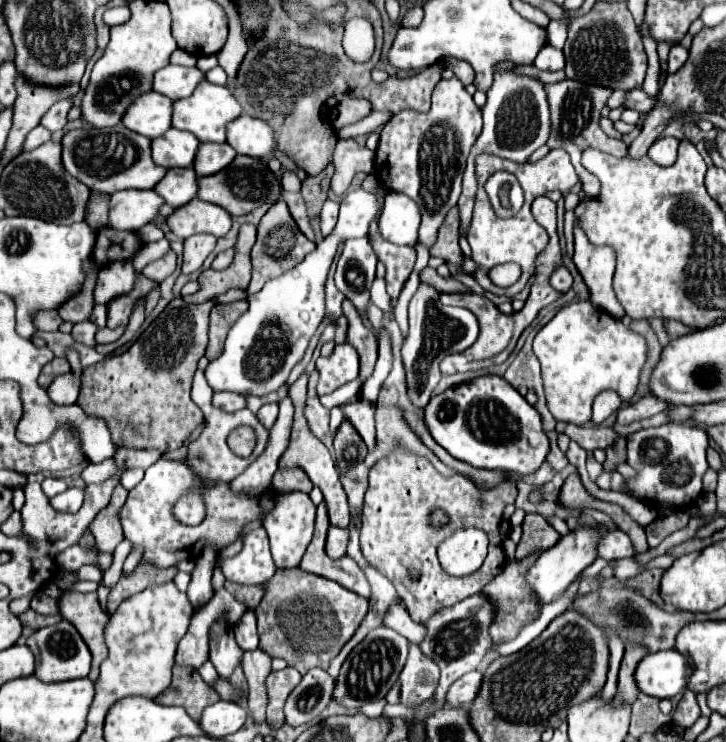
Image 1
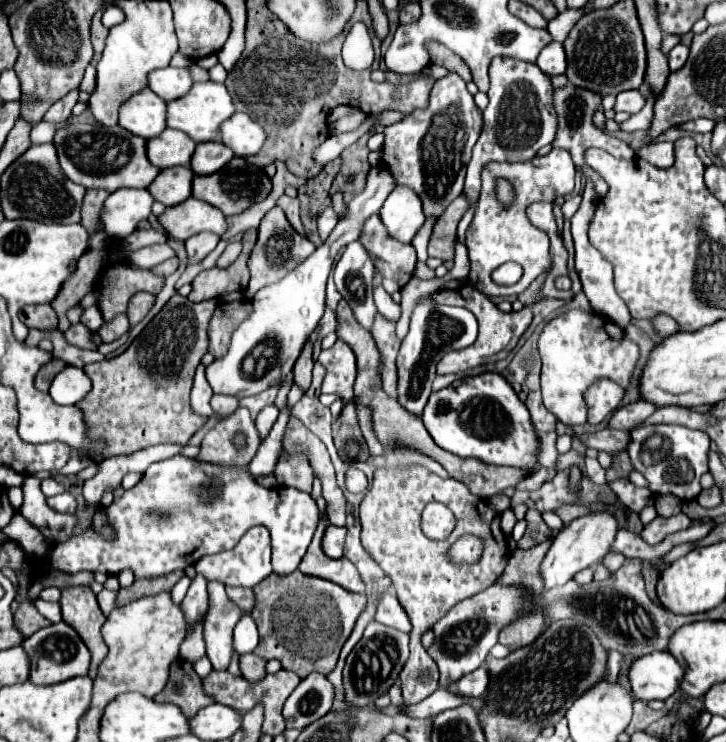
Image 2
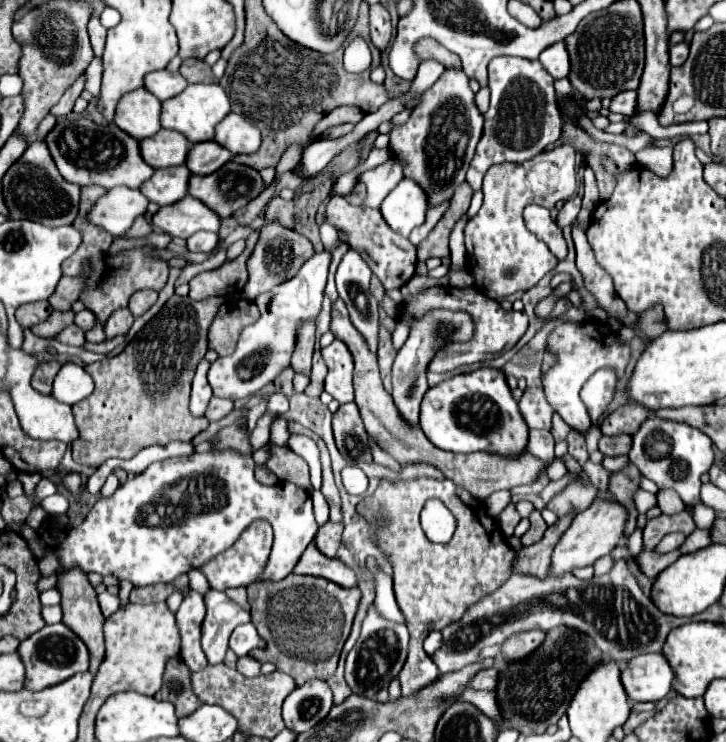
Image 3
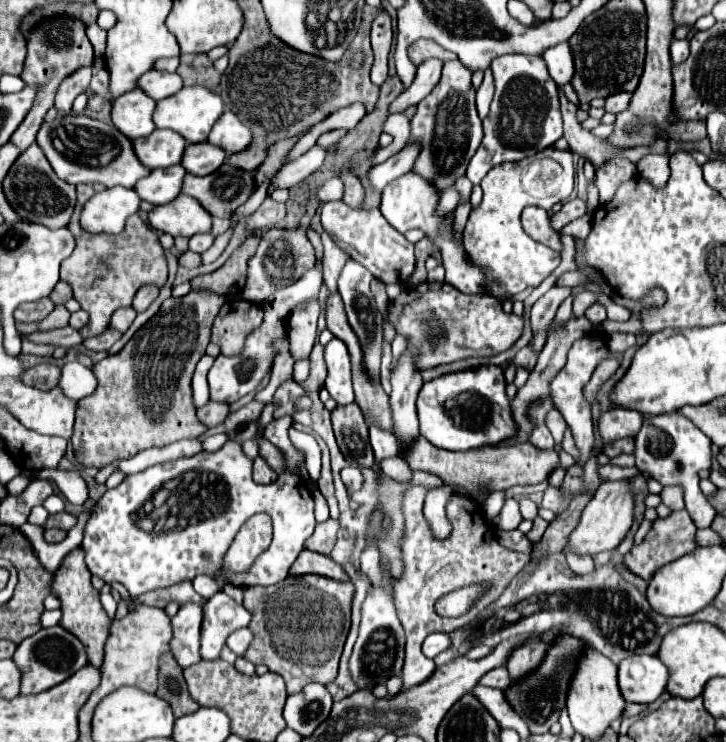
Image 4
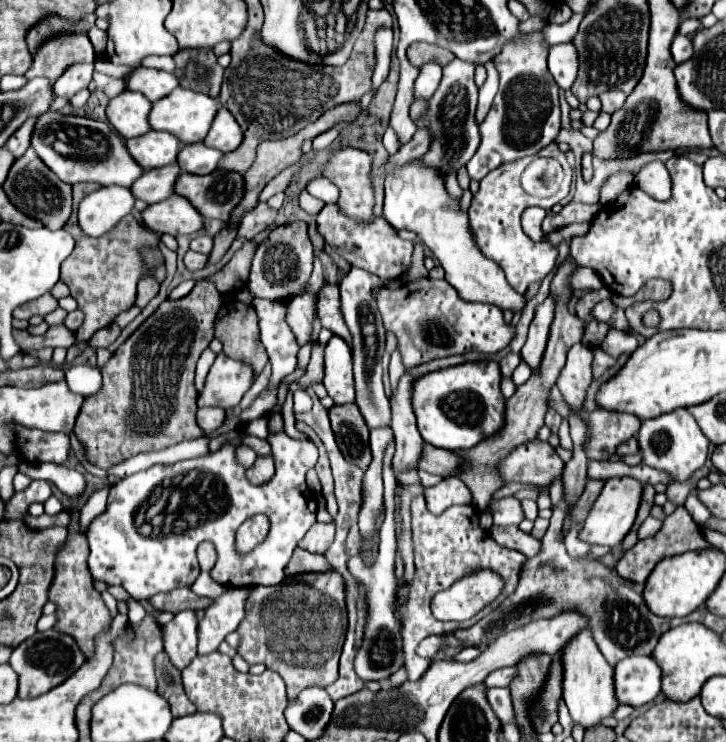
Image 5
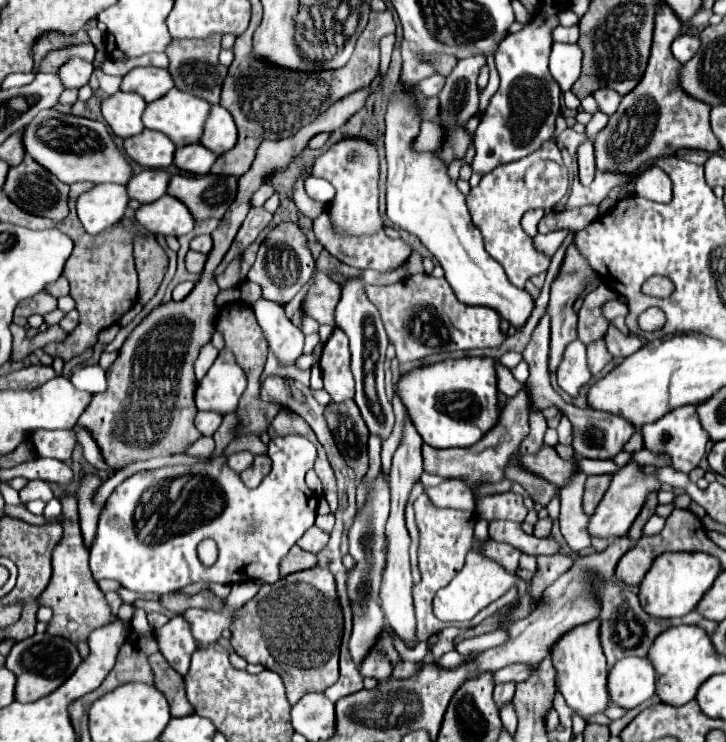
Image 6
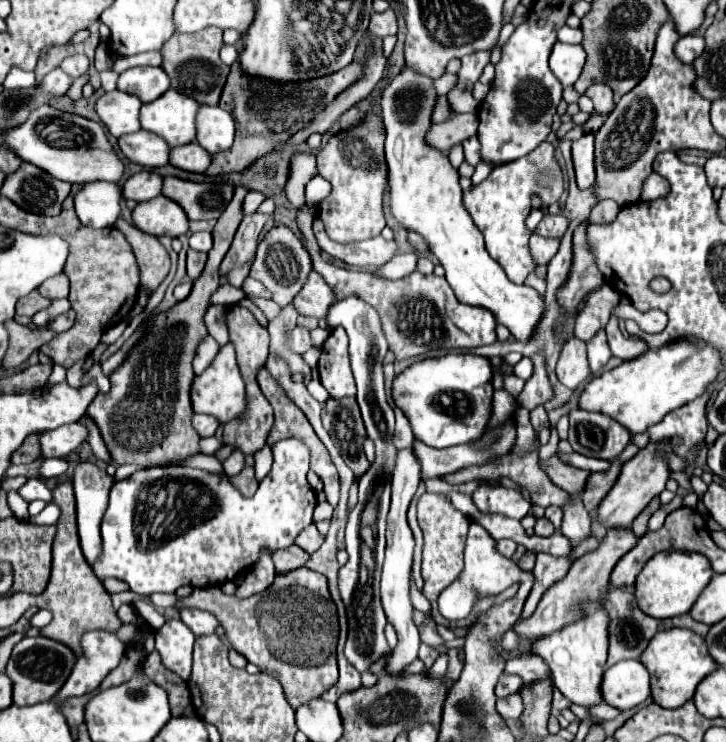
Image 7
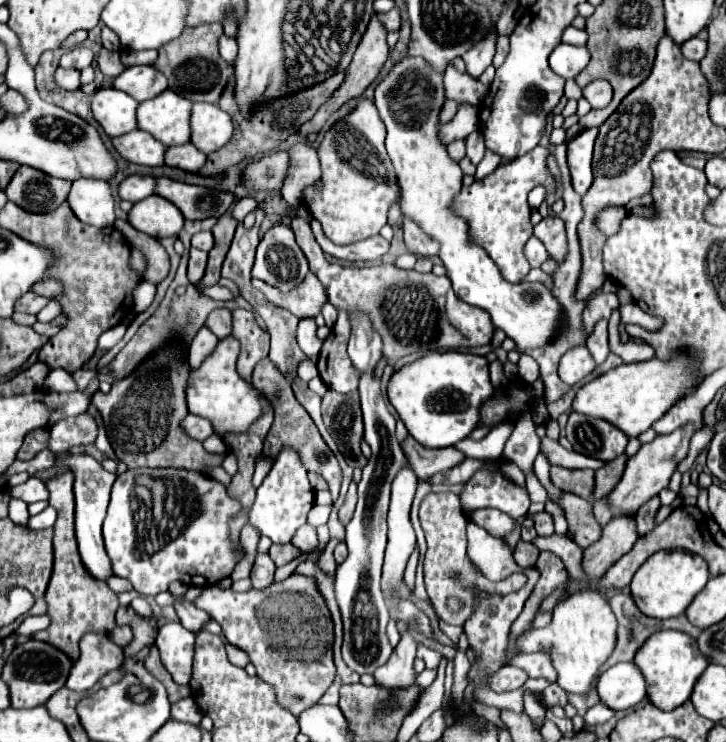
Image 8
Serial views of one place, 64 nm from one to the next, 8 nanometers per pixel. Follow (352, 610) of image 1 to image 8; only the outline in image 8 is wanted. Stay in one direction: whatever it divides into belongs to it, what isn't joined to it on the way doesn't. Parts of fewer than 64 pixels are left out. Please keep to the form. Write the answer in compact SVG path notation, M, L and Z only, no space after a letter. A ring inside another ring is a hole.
M292 574L288 580L260 592L232 592L208 586L194 600L194 606L218 620L226 640L250 656L256 674L276 688L280 704L294 716L298 716L302 708L316 704L334 682L334 622L326 600L316 588L316 580L310 576ZM284 586L288 586L288 590L284 590ZM276 592L296 592L296 600Z

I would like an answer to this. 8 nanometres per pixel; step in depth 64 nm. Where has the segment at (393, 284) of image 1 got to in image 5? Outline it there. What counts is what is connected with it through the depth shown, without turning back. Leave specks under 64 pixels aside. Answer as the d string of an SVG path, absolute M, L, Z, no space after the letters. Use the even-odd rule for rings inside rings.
M326 204L320 214L316 216L318 230L324 236L324 240L340 254L344 256L352 266L364 268L380 278L402 278L412 264L412 242L402 240L398 232L380 216L372 218L370 222L358 222L346 214L340 214L336 204Z

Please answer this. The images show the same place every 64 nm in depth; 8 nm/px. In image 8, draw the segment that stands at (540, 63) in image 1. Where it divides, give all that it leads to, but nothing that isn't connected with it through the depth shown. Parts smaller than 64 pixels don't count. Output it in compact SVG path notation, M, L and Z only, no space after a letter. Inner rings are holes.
M560 42L550 54L550 68L564 80L570 80L570 78L576 78L576 74L584 70L588 60L590 56L588 56L586 46L570 46L570 44Z

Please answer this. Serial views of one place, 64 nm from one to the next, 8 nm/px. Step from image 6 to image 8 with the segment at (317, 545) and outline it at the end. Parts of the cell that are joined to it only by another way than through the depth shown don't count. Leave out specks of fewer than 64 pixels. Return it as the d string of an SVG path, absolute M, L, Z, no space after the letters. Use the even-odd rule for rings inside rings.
M306 524L304 528L300 528L296 532L296 536L292 538L292 544L304 552L312 552L318 548L318 534L316 534L316 528Z

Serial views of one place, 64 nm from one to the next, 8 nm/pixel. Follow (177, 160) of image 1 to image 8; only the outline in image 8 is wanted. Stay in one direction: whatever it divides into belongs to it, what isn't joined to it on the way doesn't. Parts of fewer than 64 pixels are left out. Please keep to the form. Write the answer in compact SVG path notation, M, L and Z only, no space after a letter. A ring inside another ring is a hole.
M136 130L124 136L112 138L112 144L120 152L120 156L132 164L140 164L140 166L162 166L164 164L166 146L144 130Z

